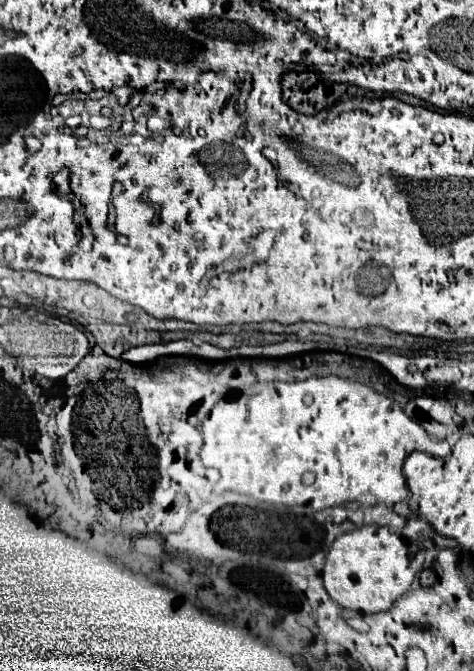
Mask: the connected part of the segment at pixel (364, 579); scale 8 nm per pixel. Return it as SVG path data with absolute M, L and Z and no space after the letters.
M364 526L352 532L346 532L342 536L338 536L326 556L326 566L322 570L322 580L324 586L328 590L328 594L346 610L354 610L354 612L362 612L362 614L378 614L378 612L386 612L414 582L414 578L420 574L424 564L424 550L400 536L400 534L390 534L390 530L386 526Z

